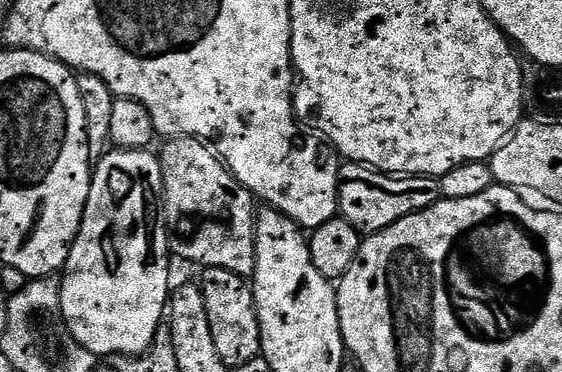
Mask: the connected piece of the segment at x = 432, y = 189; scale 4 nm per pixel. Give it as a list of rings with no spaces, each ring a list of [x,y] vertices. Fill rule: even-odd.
[[[353,169],[350,175],[348,172],[347,177],[342,178],[337,188],[340,214],[362,236],[374,235],[411,213],[433,207],[440,200],[441,184],[428,175],[398,177],[372,169]]]

